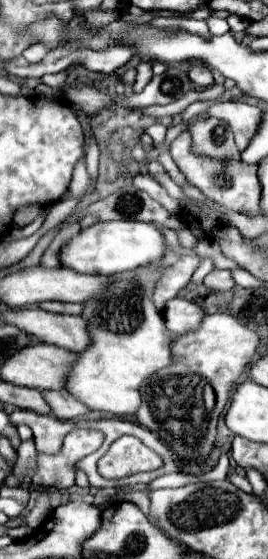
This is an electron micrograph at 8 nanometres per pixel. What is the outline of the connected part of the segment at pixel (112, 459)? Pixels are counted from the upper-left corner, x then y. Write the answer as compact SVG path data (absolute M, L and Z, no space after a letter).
M134 436L118 438L100 458L100 462L106 462L106 468L114 470L118 470L118 464L122 464L122 470L134 470L140 466L162 466L162 458L142 442L138 442L138 438Z

